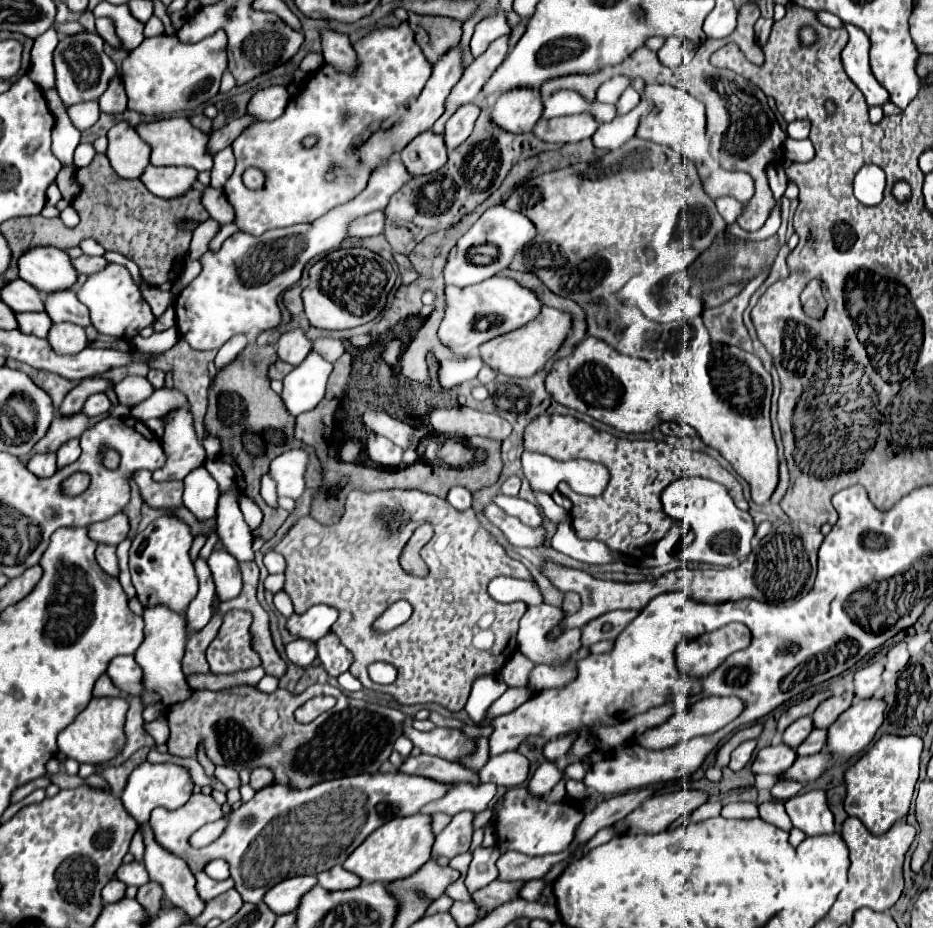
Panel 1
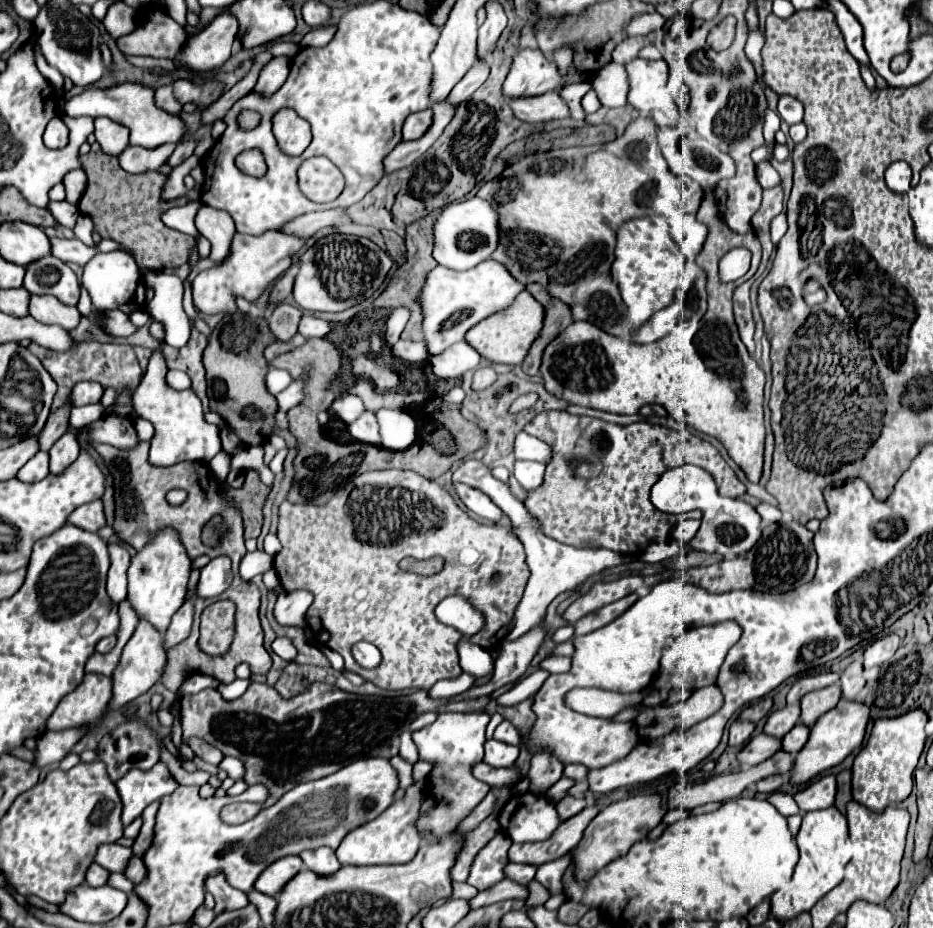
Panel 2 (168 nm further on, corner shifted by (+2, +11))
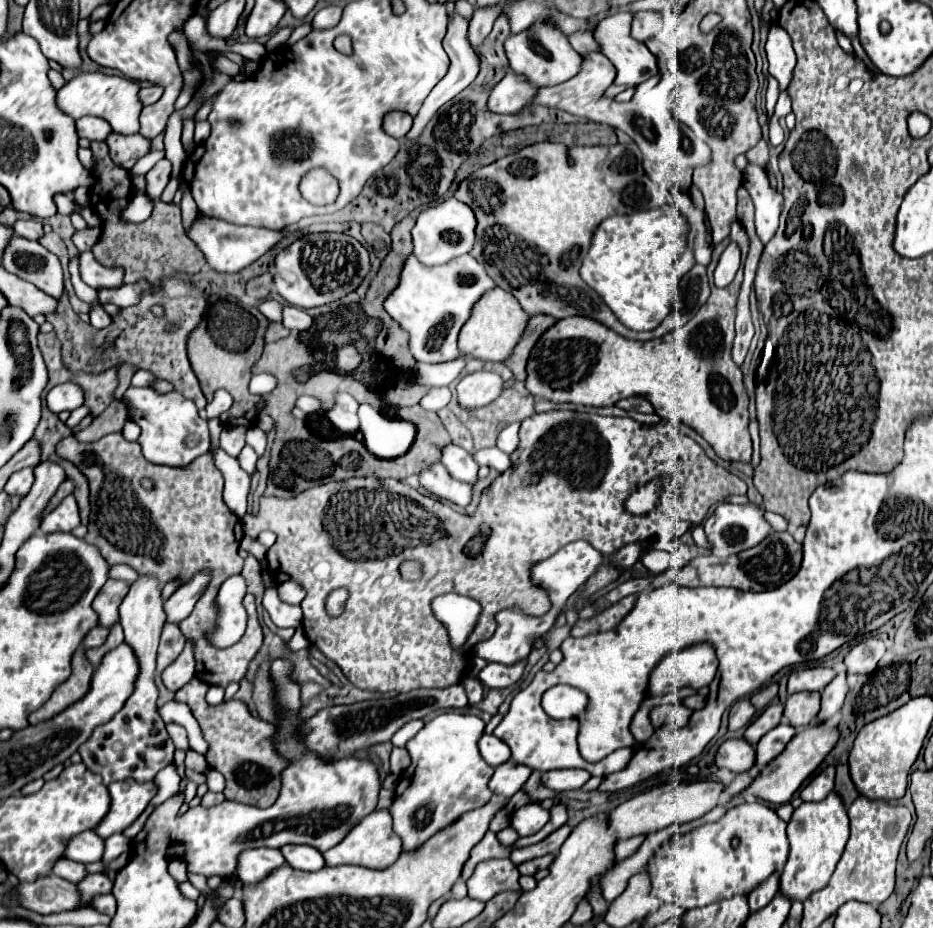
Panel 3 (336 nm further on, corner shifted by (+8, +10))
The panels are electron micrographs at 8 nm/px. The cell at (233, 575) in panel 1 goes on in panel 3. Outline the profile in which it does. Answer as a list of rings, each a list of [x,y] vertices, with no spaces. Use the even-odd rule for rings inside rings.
[[[198,571],[188,583],[184,583],[166,603],[164,603],[164,609],[166,609],[166,615],[168,615],[168,623],[180,623],[182,619],[186,619],[194,605],[196,605],[196,599],[204,593],[204,587],[208,587],[212,575],[208,575],[208,571]]]

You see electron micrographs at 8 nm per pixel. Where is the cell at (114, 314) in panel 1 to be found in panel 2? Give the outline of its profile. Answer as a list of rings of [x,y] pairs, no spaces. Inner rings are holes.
[[[122,250],[96,252],[84,266],[82,286],[88,290],[96,310],[122,310],[126,314],[146,308],[146,284],[138,272],[134,258]]]

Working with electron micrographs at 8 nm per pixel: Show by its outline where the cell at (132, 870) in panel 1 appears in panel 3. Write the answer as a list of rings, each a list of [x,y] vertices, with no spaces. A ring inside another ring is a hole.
[[[84,831],[68,841],[66,857],[78,863],[94,863],[102,861],[104,855],[104,839],[100,839],[94,831]]]

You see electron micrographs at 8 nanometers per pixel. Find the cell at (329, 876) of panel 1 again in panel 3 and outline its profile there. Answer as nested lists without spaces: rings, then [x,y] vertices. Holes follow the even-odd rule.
[[[284,845],[280,851],[286,857],[288,865],[294,867],[294,869],[318,871],[318,869],[326,867],[326,861],[324,861],[322,853],[316,851],[314,847],[306,847],[306,845]]]

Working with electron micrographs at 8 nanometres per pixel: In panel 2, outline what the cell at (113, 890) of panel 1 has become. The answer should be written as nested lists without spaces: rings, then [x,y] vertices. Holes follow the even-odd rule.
[[[92,864],[92,866],[86,870],[86,876],[84,876],[84,880],[86,880],[86,884],[88,884],[88,886],[102,886],[102,884],[106,884],[106,880],[108,880],[108,874],[110,874],[110,872],[102,870],[102,866],[98,866],[98,864]]]

